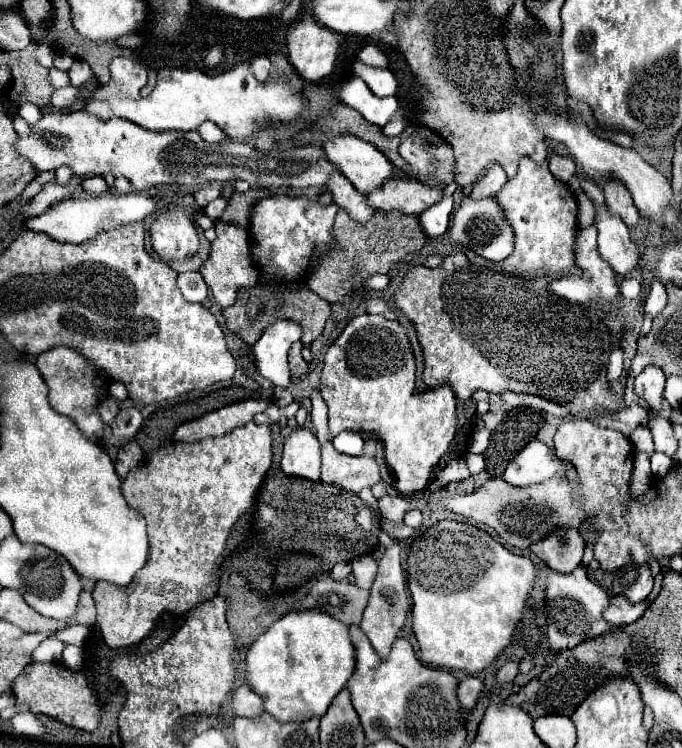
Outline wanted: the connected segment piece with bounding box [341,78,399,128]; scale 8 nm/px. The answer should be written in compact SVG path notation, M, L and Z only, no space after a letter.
M351 78L343 84L341 88L341 102L353 110L357 110L367 122L383 128L385 124L389 124L397 110L399 110L399 102L397 98L377 98L363 80L359 78Z

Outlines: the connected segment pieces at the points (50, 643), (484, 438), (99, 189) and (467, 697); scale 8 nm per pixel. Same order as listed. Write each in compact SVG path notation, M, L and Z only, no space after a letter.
M47 638L35 648L33 660L35 662L61 662L63 650L65 650L65 642L57 638Z
M479 428L473 432L473 440L471 440L471 452L473 454L483 454L489 448L491 442L491 432L487 428Z
M85 178L81 188L91 196L99 196L99 194L103 194L107 190L107 182L103 178Z
M467 676L465 680L461 680L459 688L457 688L457 696L459 696L461 706L473 708L477 704L477 698L481 696L481 690L483 690L483 682L479 678Z

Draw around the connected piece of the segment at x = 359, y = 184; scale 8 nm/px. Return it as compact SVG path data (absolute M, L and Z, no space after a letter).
M339 134L321 144L331 164L361 192L367 194L379 188L393 176L393 164L375 146L351 134Z

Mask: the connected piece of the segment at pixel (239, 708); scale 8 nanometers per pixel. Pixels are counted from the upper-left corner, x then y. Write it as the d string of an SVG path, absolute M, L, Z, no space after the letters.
M243 684L233 692L231 708L235 716L259 716L263 712L263 702L247 684Z

